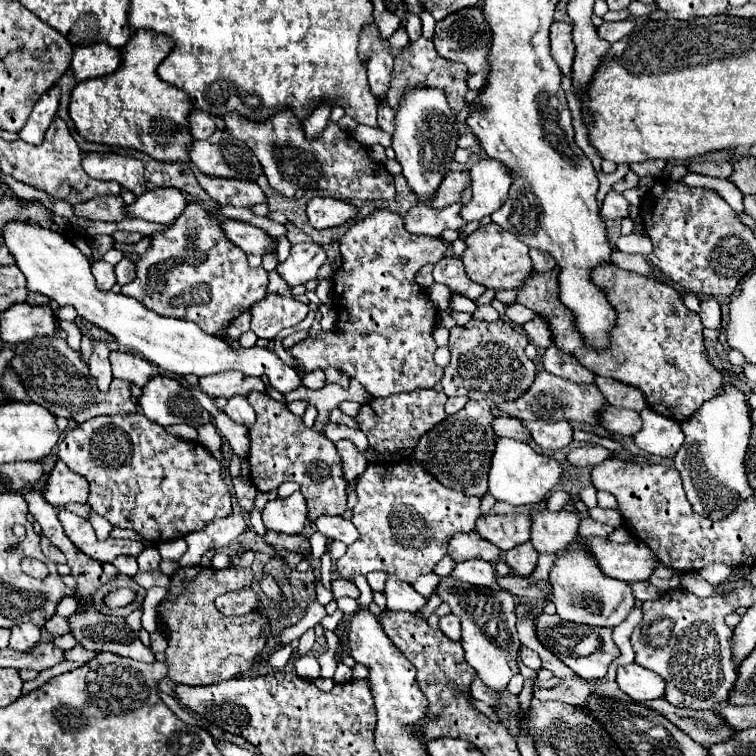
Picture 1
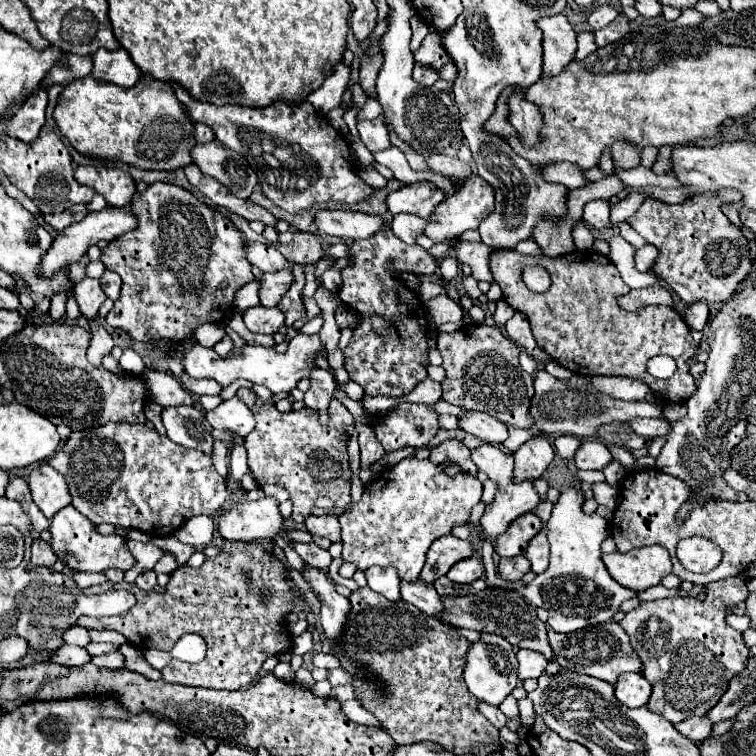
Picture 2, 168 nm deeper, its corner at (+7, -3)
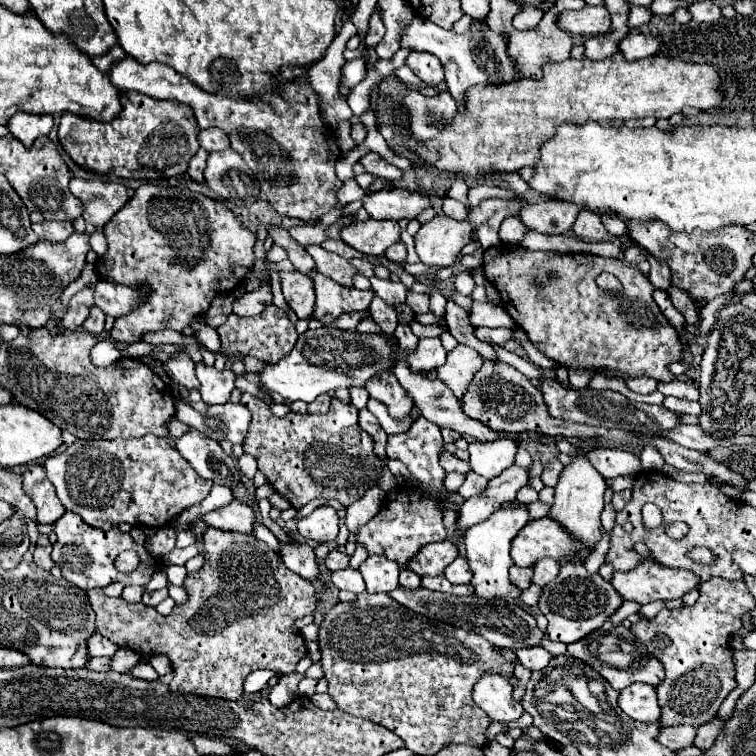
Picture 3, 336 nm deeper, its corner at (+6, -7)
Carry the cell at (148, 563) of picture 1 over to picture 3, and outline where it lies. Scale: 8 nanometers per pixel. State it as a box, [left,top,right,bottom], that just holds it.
[142,588,168,606]

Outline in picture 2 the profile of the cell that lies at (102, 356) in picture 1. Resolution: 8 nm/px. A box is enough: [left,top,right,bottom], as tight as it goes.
[87,320,113,366]

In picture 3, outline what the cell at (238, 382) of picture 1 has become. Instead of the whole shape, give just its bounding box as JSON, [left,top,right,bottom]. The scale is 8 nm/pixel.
[168,354,200,390]

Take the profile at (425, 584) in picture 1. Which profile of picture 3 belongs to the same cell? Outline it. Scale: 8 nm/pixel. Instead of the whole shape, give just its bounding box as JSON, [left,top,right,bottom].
[444,556,474,584]

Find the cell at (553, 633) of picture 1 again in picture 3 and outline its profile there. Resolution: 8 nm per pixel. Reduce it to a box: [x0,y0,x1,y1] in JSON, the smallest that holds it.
[568,622,664,690]

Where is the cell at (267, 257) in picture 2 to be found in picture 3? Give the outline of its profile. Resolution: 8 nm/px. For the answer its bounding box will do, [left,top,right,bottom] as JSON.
[278,272,314,318]

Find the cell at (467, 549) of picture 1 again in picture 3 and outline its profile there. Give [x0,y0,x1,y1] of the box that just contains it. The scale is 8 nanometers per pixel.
[410,540,458,576]

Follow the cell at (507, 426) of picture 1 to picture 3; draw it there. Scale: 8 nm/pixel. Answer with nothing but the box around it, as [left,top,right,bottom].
[394,364,506,442]

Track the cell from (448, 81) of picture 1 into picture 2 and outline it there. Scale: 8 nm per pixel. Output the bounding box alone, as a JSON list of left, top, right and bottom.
[413,66,439,86]

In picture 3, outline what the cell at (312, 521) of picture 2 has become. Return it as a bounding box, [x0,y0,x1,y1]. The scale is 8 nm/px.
[298,506,340,544]

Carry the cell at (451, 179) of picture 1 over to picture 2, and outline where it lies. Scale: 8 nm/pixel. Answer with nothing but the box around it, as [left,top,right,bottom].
[385,182,445,218]

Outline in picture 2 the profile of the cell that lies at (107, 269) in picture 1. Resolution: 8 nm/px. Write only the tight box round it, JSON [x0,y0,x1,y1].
[73,278,105,318]

